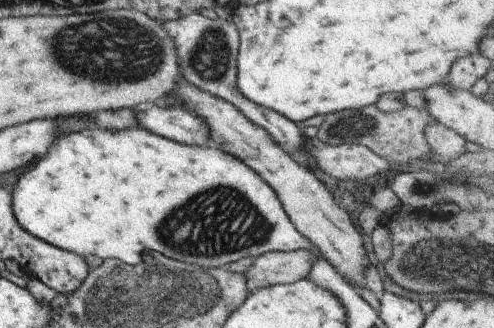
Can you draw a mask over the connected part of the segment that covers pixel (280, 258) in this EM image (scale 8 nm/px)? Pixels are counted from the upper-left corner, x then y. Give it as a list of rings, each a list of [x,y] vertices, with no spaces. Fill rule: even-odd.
[[[306,249],[261,254],[244,273],[248,291],[307,278],[315,259],[316,255]]]

